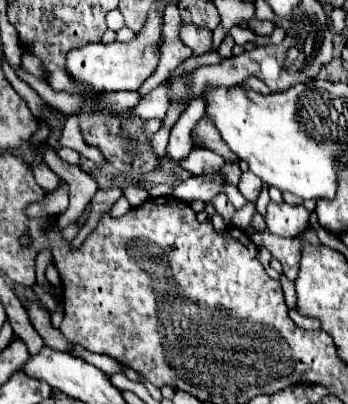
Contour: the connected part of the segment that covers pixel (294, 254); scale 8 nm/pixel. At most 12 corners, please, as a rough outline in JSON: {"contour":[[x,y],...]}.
{"contour":[[309,227],[301,237],[273,237],[267,229],[251,231],[251,241],[265,247],[283,265],[287,279],[297,277],[305,243],[321,245]]}

